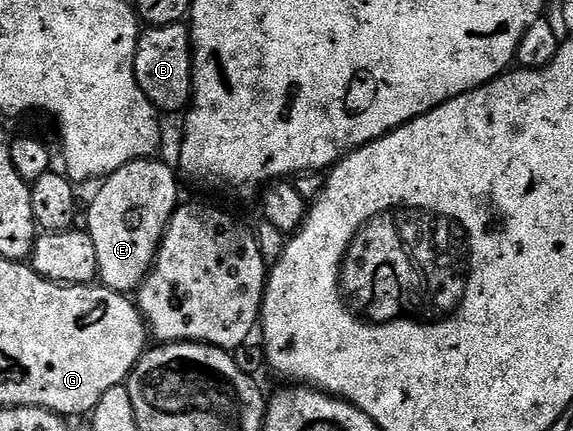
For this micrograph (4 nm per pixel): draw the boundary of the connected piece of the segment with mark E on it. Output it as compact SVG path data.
M143 158L118 168L118 172L99 183L100 191L88 206L86 229L94 240L94 252L98 252L99 281L119 294L139 291L144 278L152 271L160 241L181 201L176 187L177 171L160 161Z

